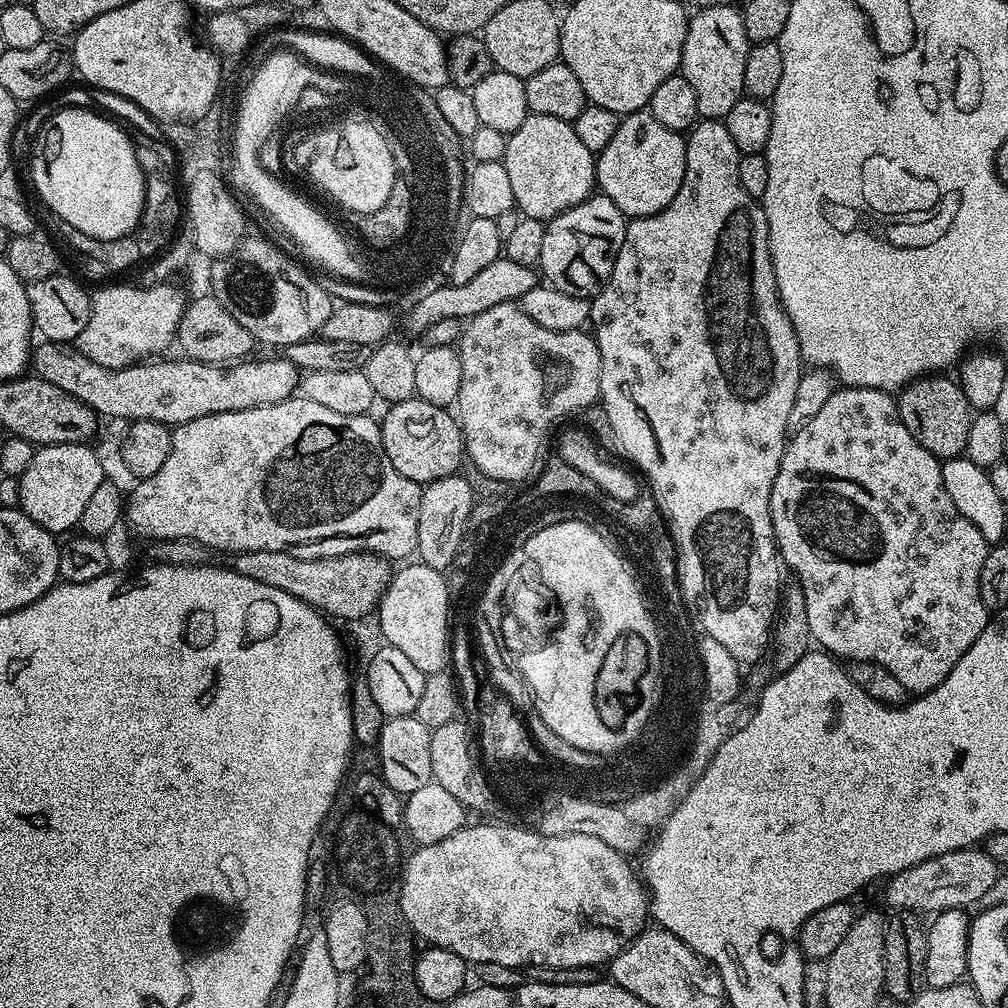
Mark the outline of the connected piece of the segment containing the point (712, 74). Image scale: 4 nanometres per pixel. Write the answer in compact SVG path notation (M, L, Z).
M721 2L718 6L699 9L695 15L688 21L679 71L694 86L700 116L705 120L720 120L745 95L744 75L750 41L739 7L731 8L728 2Z

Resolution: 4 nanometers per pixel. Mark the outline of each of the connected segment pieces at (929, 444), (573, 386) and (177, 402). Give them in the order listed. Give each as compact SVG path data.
M933 374L908 384L900 389L896 401L906 430L910 430L917 442L926 446L926 450L930 450L930 454L934 454L941 462L964 455L974 415L974 409L970 402L966 402L966 394L959 383L946 377L944 374Z
M519 303L490 306L467 321L458 345L462 362L462 386L454 405L464 435L464 451L485 472L494 476L513 477L517 482L532 472L544 435L555 420L567 412L588 408L600 398L600 355L595 339L587 331L559 332L546 330L526 316Z
M51 342L38 344L35 345L30 356L30 368L35 375L50 382L50 386L58 386L58 390L66 390L66 394L78 398L78 402L90 406L101 417L113 416L116 420L124 420L123 422L153 420L175 426L190 422L194 418L206 418L210 414L250 410L259 404L291 400L299 389L302 379L301 369L283 358L277 358L277 360L245 358L239 362L229 363L227 366L203 364L187 358L179 358L180 360L160 358L155 362L132 364L129 368L107 368L98 366L98 362L86 358L86 354L82 354L72 344L53 344Z

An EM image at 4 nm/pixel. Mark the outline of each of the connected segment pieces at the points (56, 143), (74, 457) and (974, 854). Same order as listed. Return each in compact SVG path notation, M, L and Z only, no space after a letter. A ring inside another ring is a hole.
M68 108L65 112L60 112L60 110L53 111L52 116L45 121L39 135L35 138L34 151L30 156L30 163L32 162L32 184L36 187L37 194L44 199L45 206L50 211L56 212L55 219L57 221L69 223L83 234L88 234L96 239L116 239L123 236L132 236L139 225L140 215L144 209L144 175L136 157L137 145L128 141L129 133L119 123L113 122L107 115L101 114L99 111L91 111L87 112L84 108Z
M87 443L46 444L37 447L30 458L30 466L19 476L21 512L27 514L38 526L53 534L67 533L79 525L82 510L94 490L106 478L104 464Z
M983 847L959 848L953 852L938 854L926 862L918 862L906 870L902 870L897 876L891 877L887 881L888 889L884 892L884 900L890 907L896 908L892 910L899 910L900 912L914 912L917 914L929 912L929 914L935 914L955 908L968 910L971 909L971 904L978 903L995 886L1000 872L1002 872L1001 865L997 864L994 858L990 858L990 854L986 854Z

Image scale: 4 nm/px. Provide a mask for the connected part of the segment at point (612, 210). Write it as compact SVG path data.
M593 194L578 206L558 214L553 220L547 221L546 238L542 238L542 258L538 268L543 279L551 287L566 294L595 298L614 270L614 262L618 258L618 250L622 250L622 238L626 238L627 229L628 220L624 212L618 210L618 206L614 206L614 202L610 202L610 198L606 198L603 194Z

